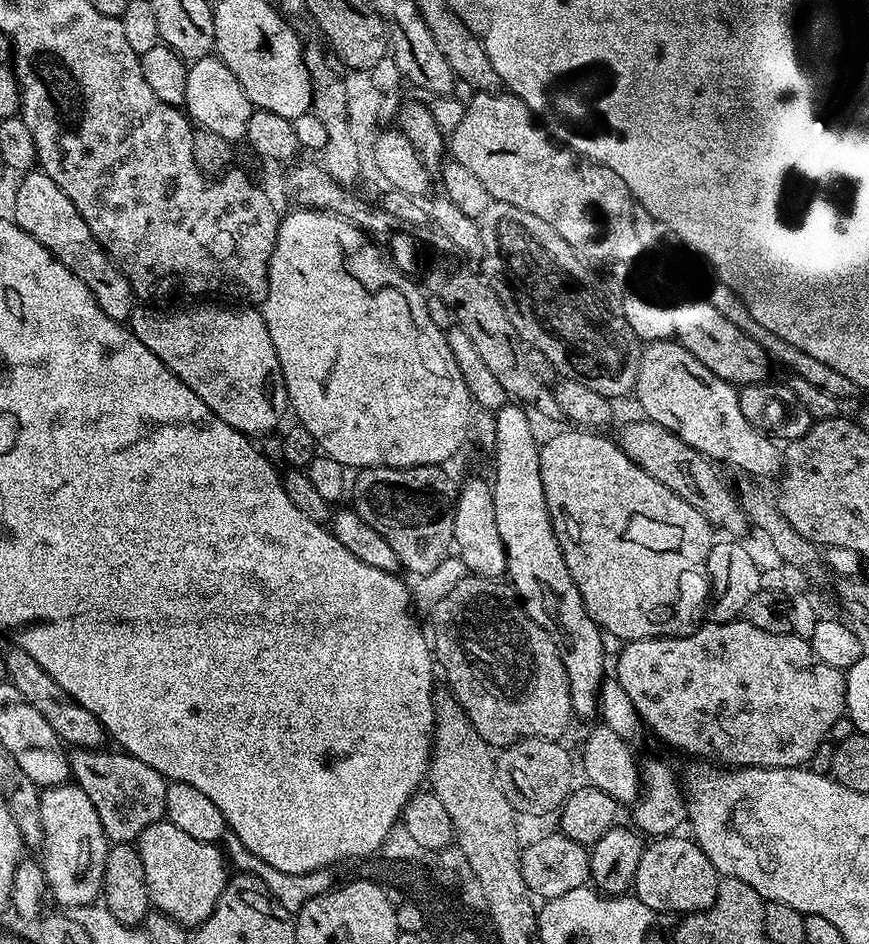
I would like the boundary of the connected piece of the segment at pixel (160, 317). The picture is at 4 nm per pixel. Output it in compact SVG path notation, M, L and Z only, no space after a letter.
M220 302L189 304L189 308L176 309L137 306L130 321L133 334L222 422L249 438L275 433L290 405L263 311L252 306L223 308Z

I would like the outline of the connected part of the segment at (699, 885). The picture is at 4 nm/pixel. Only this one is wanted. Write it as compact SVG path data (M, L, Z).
M669 834L653 839L645 847L642 862L638 862L634 895L656 914L704 912L716 901L722 879L720 873L712 865L710 858L706 858L695 839L680 835Z

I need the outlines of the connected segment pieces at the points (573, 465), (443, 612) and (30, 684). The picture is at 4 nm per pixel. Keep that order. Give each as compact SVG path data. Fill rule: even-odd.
M568 430L552 436L540 444L540 473L542 474L542 490L546 498L546 506L550 514L550 522L554 526L554 534L558 538L558 546L562 550L562 558L566 558L566 570L570 570L570 578L574 578L574 586L578 586L578 594L582 594L582 602L590 614L592 621L598 625L601 633L609 637L617 636L620 642L630 640L649 640L659 636L688 636L700 627L706 616L706 601L710 596L708 587L708 555L714 543L714 529L690 502L682 502L674 490L666 490L658 478L650 478L646 470L642 470L620 448L615 439L607 440L592 430Z
M467 574L467 576L458 582L458 586L454 590L451 590L446 598L442 599L442 602L438 602L430 614L430 620L432 620L433 632L431 632L430 636L430 647L434 653L435 663L439 667L440 664L444 667L444 676L448 679L446 681L448 691L455 696L456 701L462 706L462 710L466 710L466 714L470 718L474 730L478 730L478 734L485 742L493 749L503 750L509 744L515 744L518 740L525 740L527 736L537 736L543 740L555 740L563 737L562 734L567 730L568 723L574 720L566 666L562 666L562 658L558 658L558 650L554 646L550 634L546 634L546 630L542 630L542 626L538 626L538 622L534 622L527 616L524 612L524 605L520 603L515 591L503 579L497 578L491 580L485 576Z
M15 646L9 647L3 659L8 671L7 683L13 684L18 694L22 694L22 698L30 702L30 706L34 706L34 710L38 710L38 714L42 714L46 722L50 722L50 730L58 734L61 742L65 745L72 744L73 749L100 750L105 747L106 733L98 718L94 718L94 714L90 714L86 706L82 706L77 700L70 699L66 690L62 690L62 686L58 686L58 682L54 682L54 678L50 678L50 674L46 674L46 670L42 670L42 666L38 666L38 662L34 662L34 658L26 654L26 650Z

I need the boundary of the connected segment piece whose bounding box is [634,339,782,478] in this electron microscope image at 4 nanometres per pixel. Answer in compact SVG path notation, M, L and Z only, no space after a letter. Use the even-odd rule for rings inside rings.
M675 339L654 340L643 345L636 375L635 396L641 410L644 411L641 413L647 419L667 428L678 438L682 438L682 442L686 442L717 465L729 464L730 467L744 472L740 474L747 474L752 478L772 476L775 472L777 475L781 471L782 452L777 441L750 426L750 422L746 422L745 416L742 415L739 391L722 378L718 378L718 374L702 366L702 362L698 362L698 358L694 358L694 354L690 354L690 350L686 350Z

